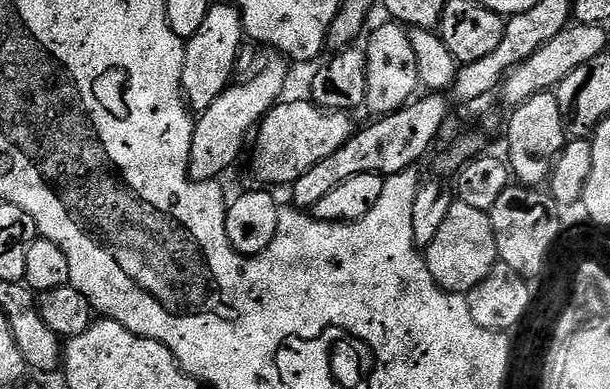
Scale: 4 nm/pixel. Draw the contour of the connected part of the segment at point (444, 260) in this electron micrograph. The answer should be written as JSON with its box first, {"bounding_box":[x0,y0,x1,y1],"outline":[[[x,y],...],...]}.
{"bounding_box":[424,199,499,294],"outline":[[[455,199],[452,210],[444,217],[444,223],[436,238],[424,249],[424,259],[428,274],[445,292],[468,294],[477,284],[484,282],[488,274],[499,263],[496,250],[496,234],[492,234],[492,222],[489,212],[475,210],[463,200]]]}

